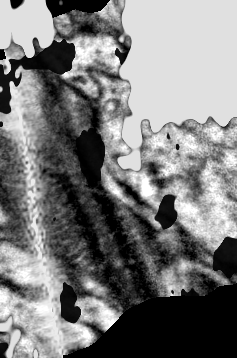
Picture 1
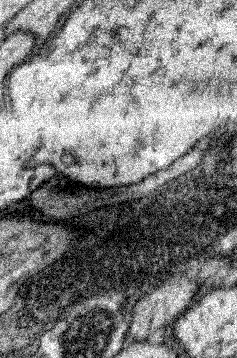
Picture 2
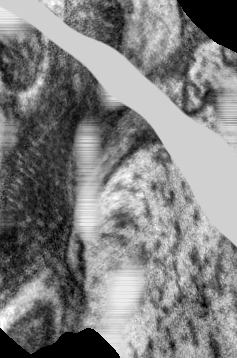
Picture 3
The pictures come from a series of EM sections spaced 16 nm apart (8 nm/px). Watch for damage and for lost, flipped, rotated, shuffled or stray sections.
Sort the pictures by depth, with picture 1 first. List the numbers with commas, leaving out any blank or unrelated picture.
1, 2, 3

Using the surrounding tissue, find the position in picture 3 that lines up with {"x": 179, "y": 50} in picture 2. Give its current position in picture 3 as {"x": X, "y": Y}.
{"x": 158, "y": 329}

